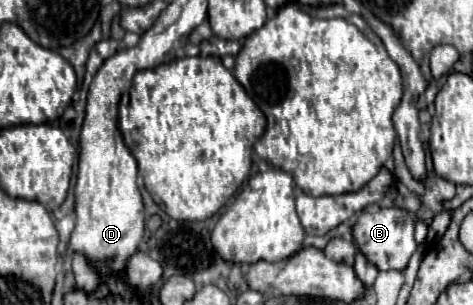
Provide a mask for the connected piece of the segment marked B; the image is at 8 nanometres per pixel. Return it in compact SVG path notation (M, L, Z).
M380 207L372 211L360 213L356 223L352 225L352 237L358 247L358 251L380 271L404 271L412 253L416 251L414 241L414 219L408 217L404 209L392 209L392 207Z

